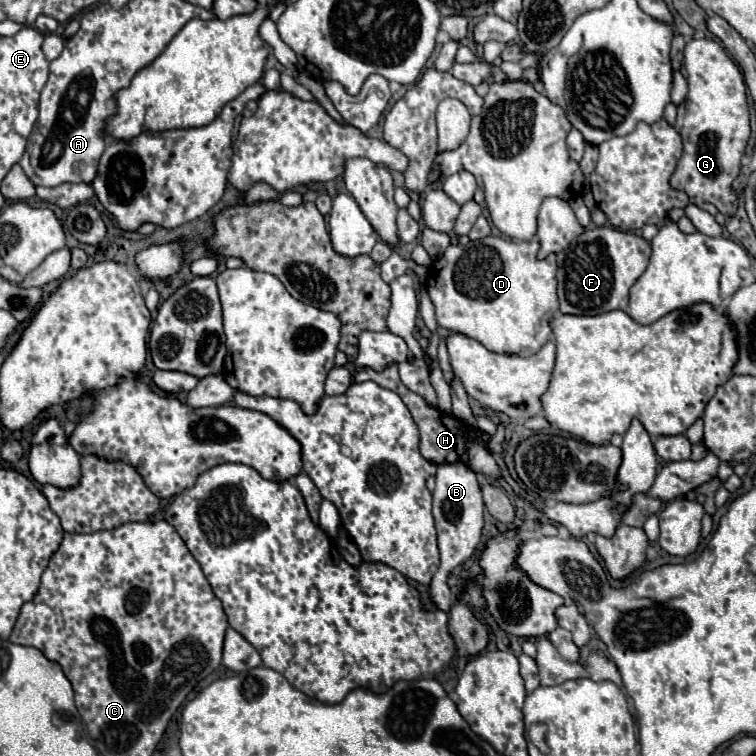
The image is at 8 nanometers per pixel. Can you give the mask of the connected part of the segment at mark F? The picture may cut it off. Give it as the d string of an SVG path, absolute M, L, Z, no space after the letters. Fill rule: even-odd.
M592 227L576 237L568 249L558 253L558 299L566 315L602 315L614 309L626 309L628 291L646 271L650 243L636 233L624 233L614 227Z

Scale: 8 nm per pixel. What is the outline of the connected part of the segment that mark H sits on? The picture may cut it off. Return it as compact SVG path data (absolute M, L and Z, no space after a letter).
M390 365L390 367L384 369L382 373L378 373L378 371L370 369L370 367L358 367L358 369L356 369L356 381L358 381L358 383L360 383L360 381L374 381L374 383L378 383L380 387L390 389L390 391L394 391L394 393L398 393L398 395L402 397L402 401L404 401L406 407L410 409L410 413L412 413L418 429L420 429L420 453L422 453L424 459L428 459L428 461L434 463L434 465L442 465L442 463L466 463L466 461L468 461L468 447L466 447L466 445L468 445L470 439L482 441L484 447L488 447L488 451L492 451L492 453L496 453L496 455L502 453L502 443L504 443L504 425L502 425L502 423L496 425L496 433L494 433L494 435L490 435L490 433L486 433L486 431L480 431L480 429L468 431L470 427L468 427L462 419L456 419L456 417L450 417L450 415L442 413L440 409L436 409L436 407L432 407L430 403L426 403L424 397L420 397L418 393L410 391L410 389L400 381L400 377L398 377L398 367L396 367L396 365Z

